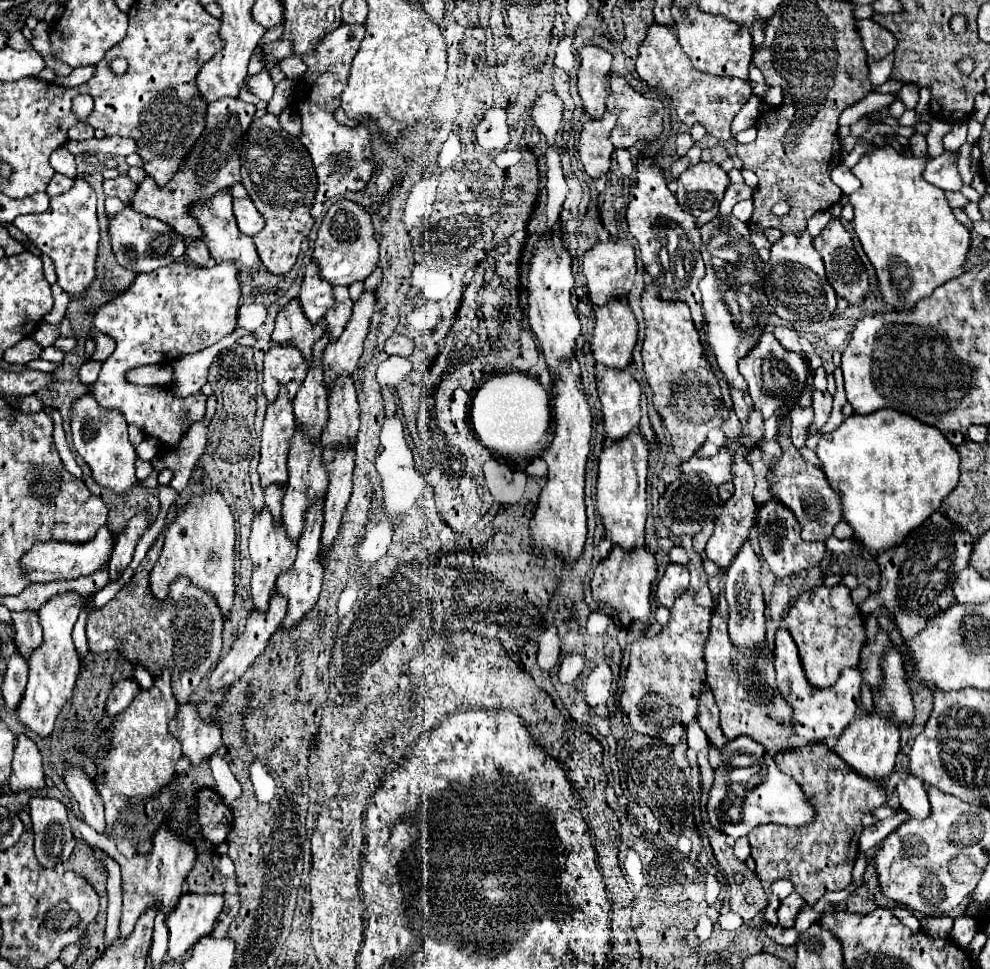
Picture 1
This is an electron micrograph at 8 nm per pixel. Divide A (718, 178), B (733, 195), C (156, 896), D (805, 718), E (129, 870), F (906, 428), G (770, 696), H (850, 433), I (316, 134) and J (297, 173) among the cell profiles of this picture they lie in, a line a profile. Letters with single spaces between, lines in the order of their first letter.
A
B
C E
D
F H
G
I
J

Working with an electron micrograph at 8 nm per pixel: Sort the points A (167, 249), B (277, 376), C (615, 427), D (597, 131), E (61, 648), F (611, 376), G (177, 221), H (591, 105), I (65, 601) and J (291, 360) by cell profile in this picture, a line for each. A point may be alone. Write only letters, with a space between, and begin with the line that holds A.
A
B J
C F
D
E I
G
H

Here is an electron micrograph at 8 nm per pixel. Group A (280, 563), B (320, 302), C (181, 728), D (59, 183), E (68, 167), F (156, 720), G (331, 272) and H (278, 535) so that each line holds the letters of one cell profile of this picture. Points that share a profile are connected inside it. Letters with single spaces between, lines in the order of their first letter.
A H
B
C
D
E
F
G

